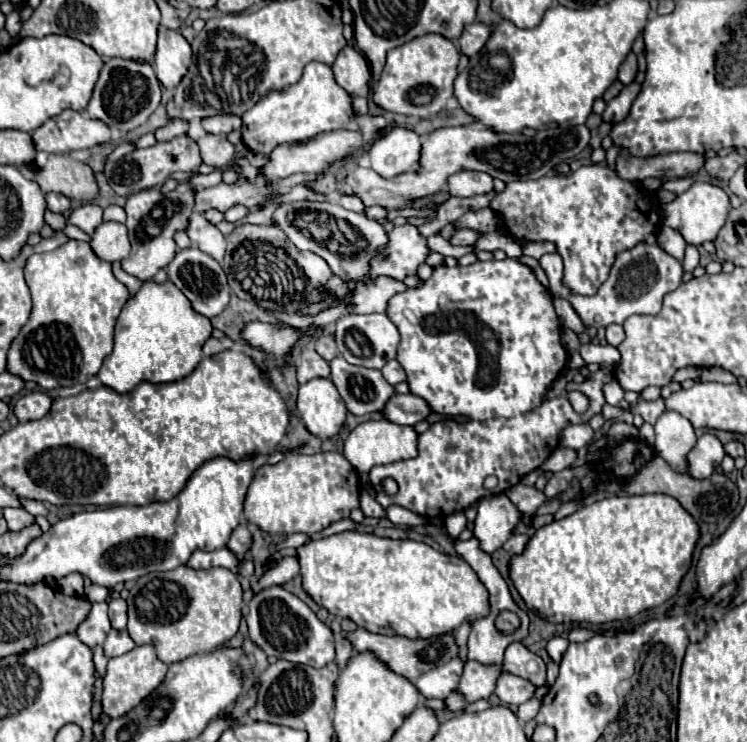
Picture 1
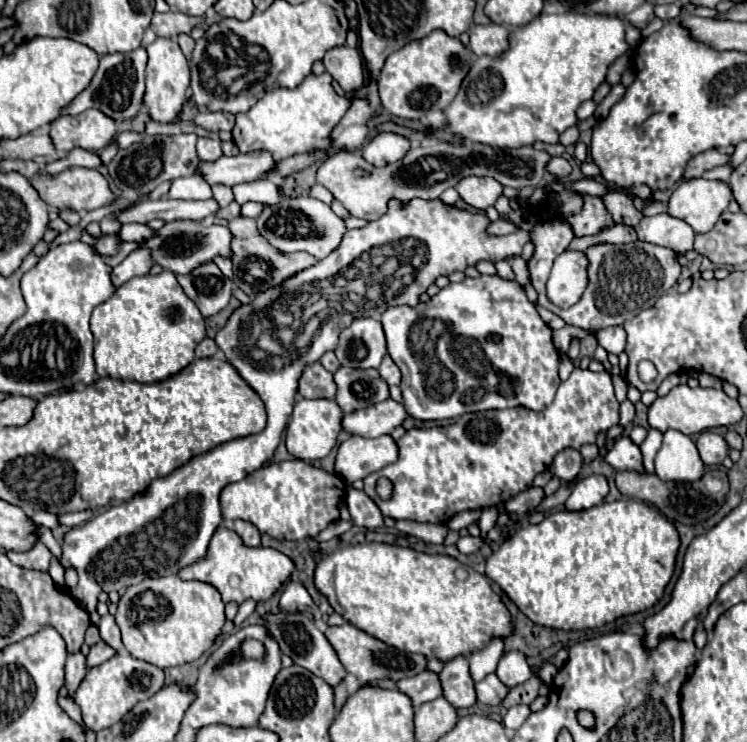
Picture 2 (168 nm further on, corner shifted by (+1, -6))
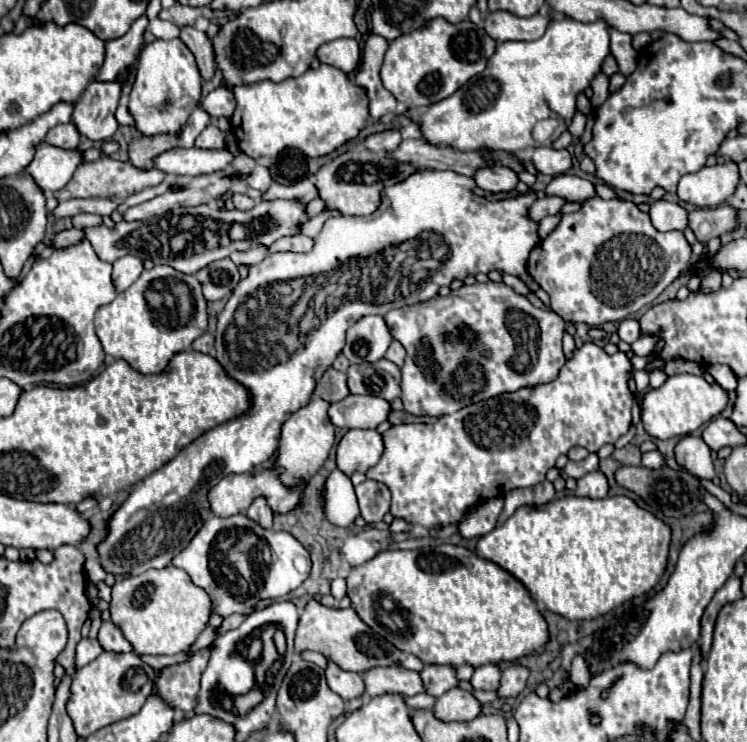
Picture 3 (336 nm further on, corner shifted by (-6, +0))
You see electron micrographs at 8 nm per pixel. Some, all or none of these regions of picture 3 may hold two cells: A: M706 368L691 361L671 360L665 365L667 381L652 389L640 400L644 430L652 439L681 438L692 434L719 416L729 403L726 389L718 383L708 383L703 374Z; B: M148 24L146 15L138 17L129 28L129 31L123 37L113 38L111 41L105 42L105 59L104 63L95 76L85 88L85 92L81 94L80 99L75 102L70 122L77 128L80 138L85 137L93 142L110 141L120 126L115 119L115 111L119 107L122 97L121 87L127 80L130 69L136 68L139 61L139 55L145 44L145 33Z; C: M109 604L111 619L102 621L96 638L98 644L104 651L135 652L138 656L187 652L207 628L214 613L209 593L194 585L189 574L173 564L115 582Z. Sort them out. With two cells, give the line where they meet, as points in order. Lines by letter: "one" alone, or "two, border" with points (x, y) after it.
A: two, border (701, 376), (684, 372), (673, 374), (667, 378)
B: two, border (93, 81), (120, 81), (122, 83)
C: two, border (111, 618), (122, 635), (134, 651)

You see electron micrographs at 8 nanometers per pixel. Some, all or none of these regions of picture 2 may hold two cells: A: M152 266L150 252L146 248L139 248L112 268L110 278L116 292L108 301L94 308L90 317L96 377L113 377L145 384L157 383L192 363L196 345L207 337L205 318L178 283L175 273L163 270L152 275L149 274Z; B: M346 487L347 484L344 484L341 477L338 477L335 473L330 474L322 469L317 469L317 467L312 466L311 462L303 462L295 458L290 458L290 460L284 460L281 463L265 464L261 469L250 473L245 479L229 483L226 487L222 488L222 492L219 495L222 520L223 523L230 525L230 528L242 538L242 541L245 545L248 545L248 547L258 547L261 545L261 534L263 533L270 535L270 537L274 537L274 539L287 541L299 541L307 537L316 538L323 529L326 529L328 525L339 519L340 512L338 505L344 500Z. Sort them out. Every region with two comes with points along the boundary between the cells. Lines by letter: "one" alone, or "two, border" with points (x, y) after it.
A: two, border (148, 274), (136, 275), (116, 288)
B: two, border (228, 523), (236, 518), (249, 520), (261, 533)

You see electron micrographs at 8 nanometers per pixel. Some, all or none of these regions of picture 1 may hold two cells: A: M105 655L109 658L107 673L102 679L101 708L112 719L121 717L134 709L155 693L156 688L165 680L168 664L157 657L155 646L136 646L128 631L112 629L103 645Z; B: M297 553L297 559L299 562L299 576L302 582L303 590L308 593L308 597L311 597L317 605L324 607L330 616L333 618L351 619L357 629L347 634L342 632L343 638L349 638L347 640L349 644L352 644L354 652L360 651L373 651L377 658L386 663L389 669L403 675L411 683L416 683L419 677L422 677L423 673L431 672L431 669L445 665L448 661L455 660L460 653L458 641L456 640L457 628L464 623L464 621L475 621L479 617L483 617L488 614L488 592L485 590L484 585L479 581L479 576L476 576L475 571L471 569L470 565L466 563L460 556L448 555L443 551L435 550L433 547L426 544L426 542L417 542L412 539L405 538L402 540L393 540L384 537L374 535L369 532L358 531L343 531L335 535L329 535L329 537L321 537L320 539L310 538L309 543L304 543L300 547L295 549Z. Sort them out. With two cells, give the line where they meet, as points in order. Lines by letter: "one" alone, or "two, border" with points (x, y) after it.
A: two, border (135, 645), (129, 652), (109, 658)
B: two, border (358, 628), (410, 637), (427, 637), (452, 629), (454, 631)

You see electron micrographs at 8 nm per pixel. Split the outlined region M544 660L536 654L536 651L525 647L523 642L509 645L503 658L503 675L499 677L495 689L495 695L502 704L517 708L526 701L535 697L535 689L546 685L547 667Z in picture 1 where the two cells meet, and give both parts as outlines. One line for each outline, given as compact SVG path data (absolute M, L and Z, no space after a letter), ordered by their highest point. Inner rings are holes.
M518 642L507 647L502 662L503 671L512 673L512 675L518 677L523 677L524 679L528 679L531 681L532 685L535 685L535 687L543 687L543 685L546 685L545 678L547 672L546 664L543 661L544 660L536 654L535 650L525 647L523 642Z
M503 672L502 677L497 681L494 694L502 704L517 708L535 697L535 689L537 687L528 679Z

